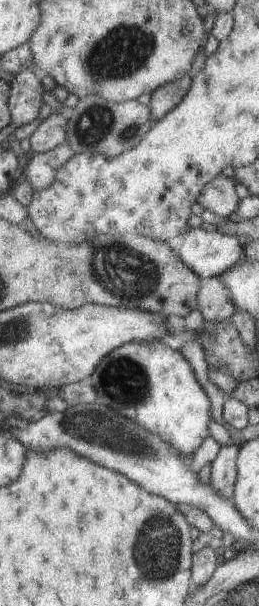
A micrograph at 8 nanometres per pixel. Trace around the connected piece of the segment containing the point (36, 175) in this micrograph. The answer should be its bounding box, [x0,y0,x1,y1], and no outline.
[26,144,77,193]

